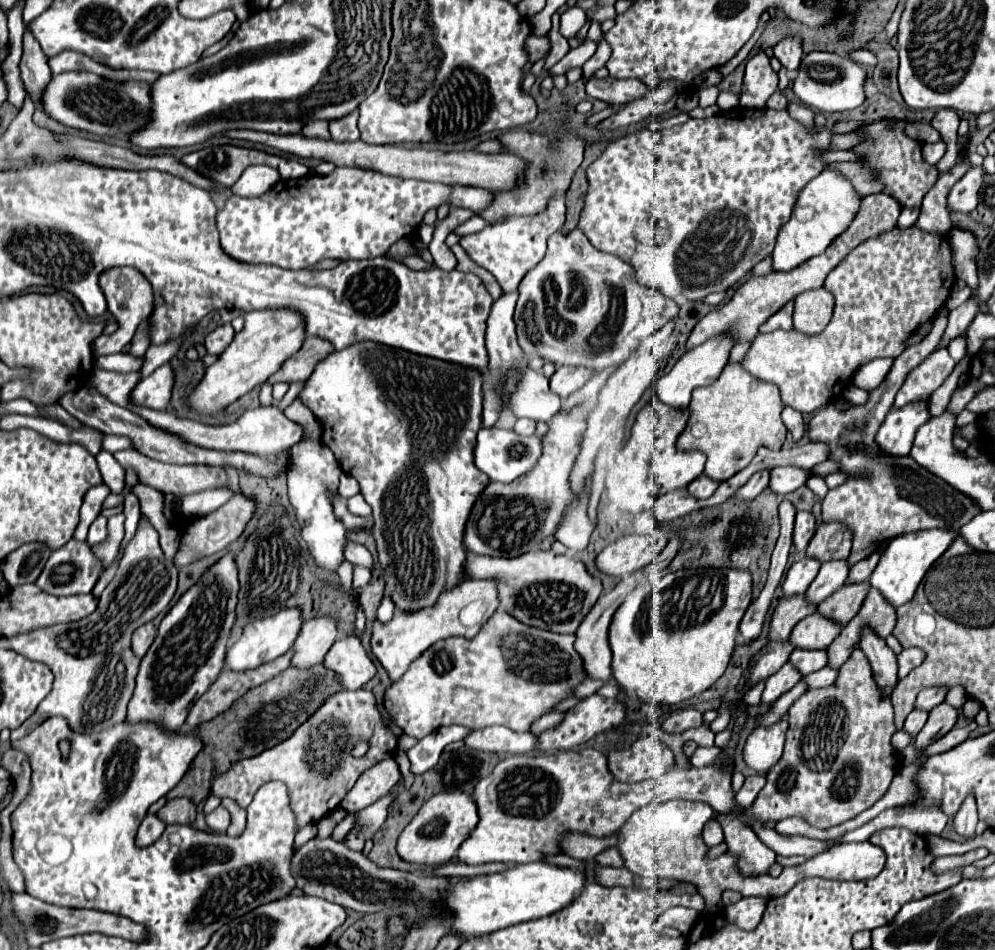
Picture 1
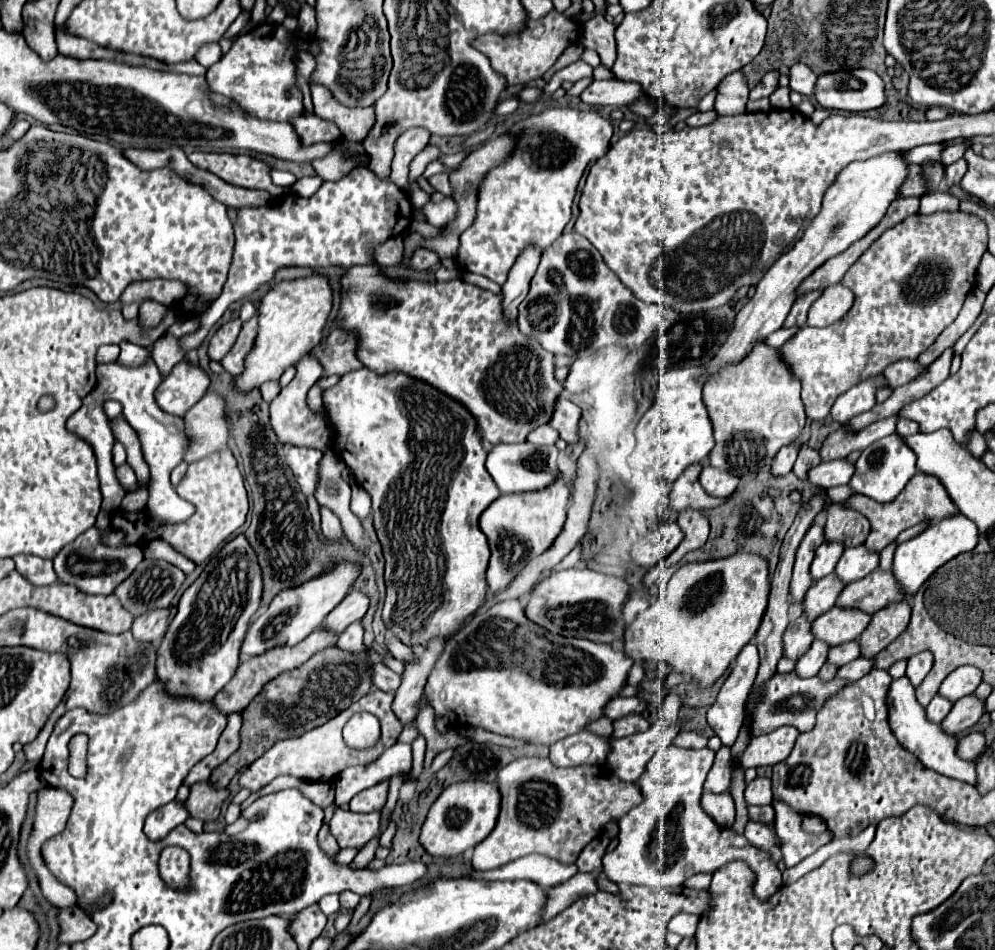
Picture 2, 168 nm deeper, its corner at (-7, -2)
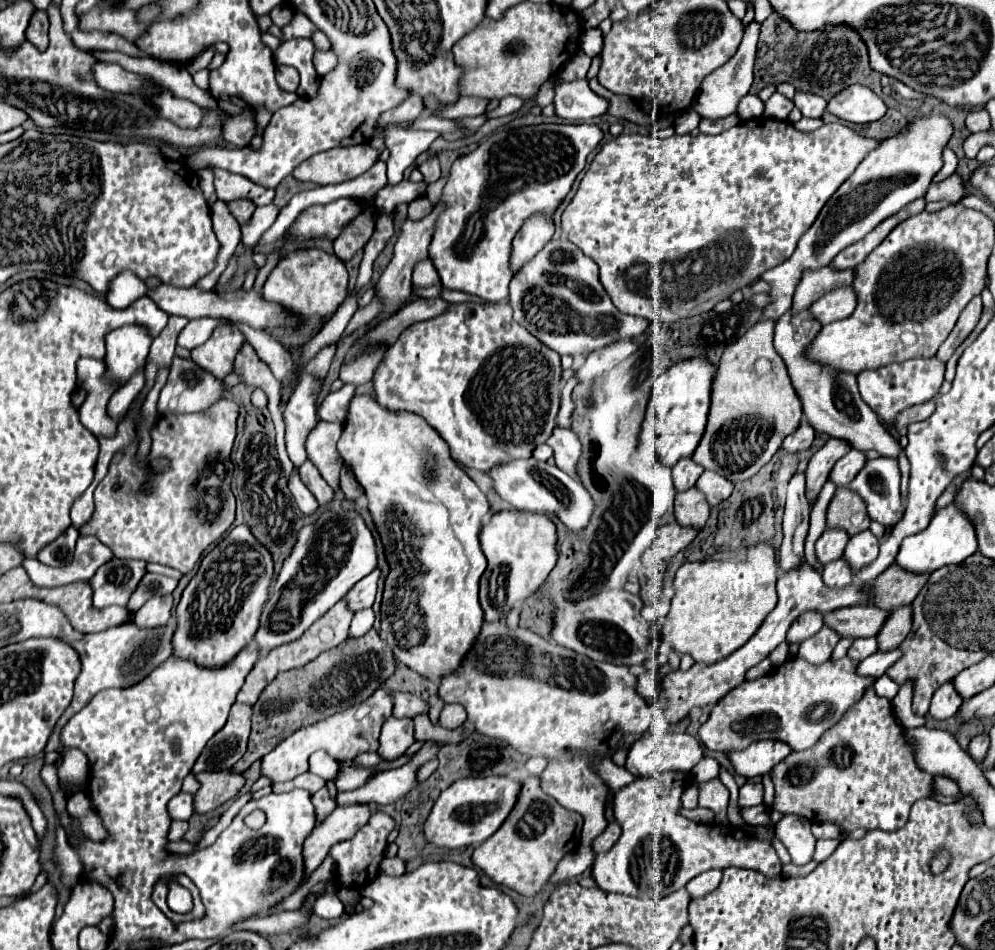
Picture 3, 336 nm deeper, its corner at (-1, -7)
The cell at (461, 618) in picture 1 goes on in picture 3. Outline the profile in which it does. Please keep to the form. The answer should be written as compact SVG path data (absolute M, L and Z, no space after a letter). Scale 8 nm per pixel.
M390 716L384 722L384 726L382 726L378 754L384 760L396 760L412 744L414 744L414 726L412 726L412 720Z

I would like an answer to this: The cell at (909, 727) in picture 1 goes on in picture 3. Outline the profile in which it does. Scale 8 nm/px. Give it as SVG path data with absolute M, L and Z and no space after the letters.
M948 682L938 692L934 692L928 714L934 720L946 720L946 718L952 718L956 714L960 704L962 704L962 698L956 694L952 682Z

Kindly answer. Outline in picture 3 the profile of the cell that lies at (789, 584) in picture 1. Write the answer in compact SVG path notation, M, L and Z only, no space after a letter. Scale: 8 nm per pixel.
M828 528L816 542L816 560L826 566L832 560L838 560L844 554L848 534L840 528Z

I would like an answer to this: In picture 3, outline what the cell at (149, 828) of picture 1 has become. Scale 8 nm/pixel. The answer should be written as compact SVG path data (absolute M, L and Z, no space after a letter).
M178 794L176 798L172 798L168 802L168 814L172 820L190 820L190 816L194 814L192 808L192 794Z

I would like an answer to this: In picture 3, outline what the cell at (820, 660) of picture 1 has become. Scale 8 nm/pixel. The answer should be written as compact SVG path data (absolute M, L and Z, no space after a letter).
M858 638L852 642L852 646L848 648L848 658L854 662L860 662L864 658L868 658L870 654L876 652L876 638Z

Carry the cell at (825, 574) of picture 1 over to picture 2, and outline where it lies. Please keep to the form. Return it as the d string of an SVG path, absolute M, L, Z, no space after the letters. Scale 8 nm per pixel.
M866 545L848 547L848 549L844 549L844 555L840 557L840 561L836 565L836 575L844 583L852 583L856 579L866 577L874 569L878 569L878 565L880 565L880 553L868 551Z

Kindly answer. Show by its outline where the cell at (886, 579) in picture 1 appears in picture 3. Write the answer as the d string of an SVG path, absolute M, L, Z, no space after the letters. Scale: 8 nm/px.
M948 504L932 518L926 530L904 538L900 552L896 556L896 564L914 574L930 574L932 570L938 570L942 566L964 562L976 550L978 550L978 542L972 522L968 522L968 518L954 504Z

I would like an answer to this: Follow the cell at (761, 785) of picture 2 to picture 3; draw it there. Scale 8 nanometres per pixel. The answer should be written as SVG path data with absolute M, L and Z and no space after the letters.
M746 782L746 784L740 788L738 804L740 804L740 806L758 806L758 804L762 804L762 794L764 794L762 784Z

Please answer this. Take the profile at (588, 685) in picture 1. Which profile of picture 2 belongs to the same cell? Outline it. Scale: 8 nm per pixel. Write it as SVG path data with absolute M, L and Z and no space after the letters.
M635 662L629 671L627 684L634 685L640 683L645 675L646 668L643 662Z

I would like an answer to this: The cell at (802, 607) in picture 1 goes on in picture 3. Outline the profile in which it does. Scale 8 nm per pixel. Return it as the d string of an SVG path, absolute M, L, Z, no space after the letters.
M840 558L824 566L822 580L828 588L846 588L852 584L852 570L844 562L844 558Z

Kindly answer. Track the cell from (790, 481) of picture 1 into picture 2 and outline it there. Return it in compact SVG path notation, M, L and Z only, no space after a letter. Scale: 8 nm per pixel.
M834 459L834 461L824 461L818 467L810 469L808 473L808 481L814 487L834 487L834 485L844 485L852 479L854 475L854 463L850 463L848 459Z

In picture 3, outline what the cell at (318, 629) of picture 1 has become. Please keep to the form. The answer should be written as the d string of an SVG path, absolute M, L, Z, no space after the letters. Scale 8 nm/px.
M376 568L372 574L364 576L348 594L346 594L346 602L348 608L352 612L364 610L364 608L372 608L374 604L374 596L376 596L376 582L380 578L380 570Z

